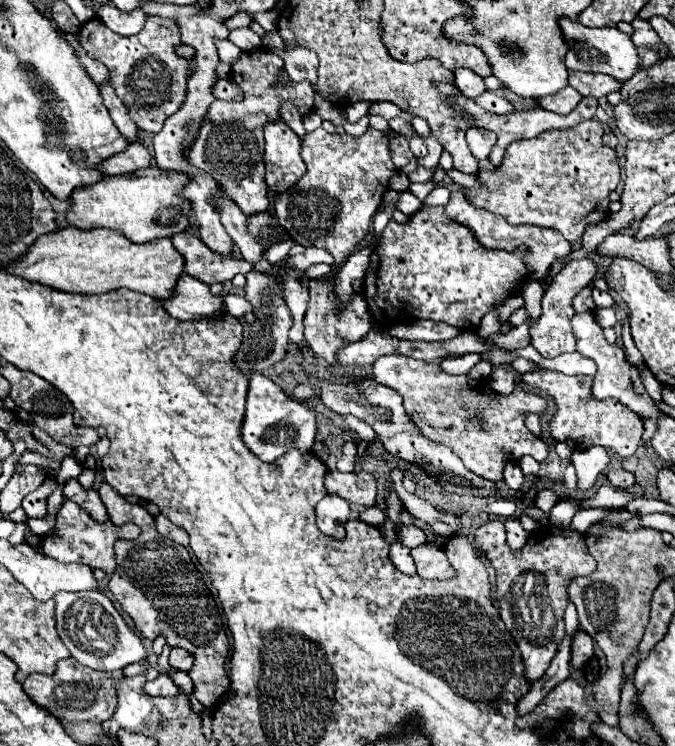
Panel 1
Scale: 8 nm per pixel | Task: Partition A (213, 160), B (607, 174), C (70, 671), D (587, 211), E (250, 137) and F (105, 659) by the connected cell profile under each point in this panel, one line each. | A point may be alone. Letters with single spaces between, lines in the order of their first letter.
A E
B D
C
F

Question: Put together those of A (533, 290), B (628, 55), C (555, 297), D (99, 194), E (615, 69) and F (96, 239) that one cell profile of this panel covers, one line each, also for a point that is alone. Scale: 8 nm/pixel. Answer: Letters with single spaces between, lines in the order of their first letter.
A
B E
C
D
F

